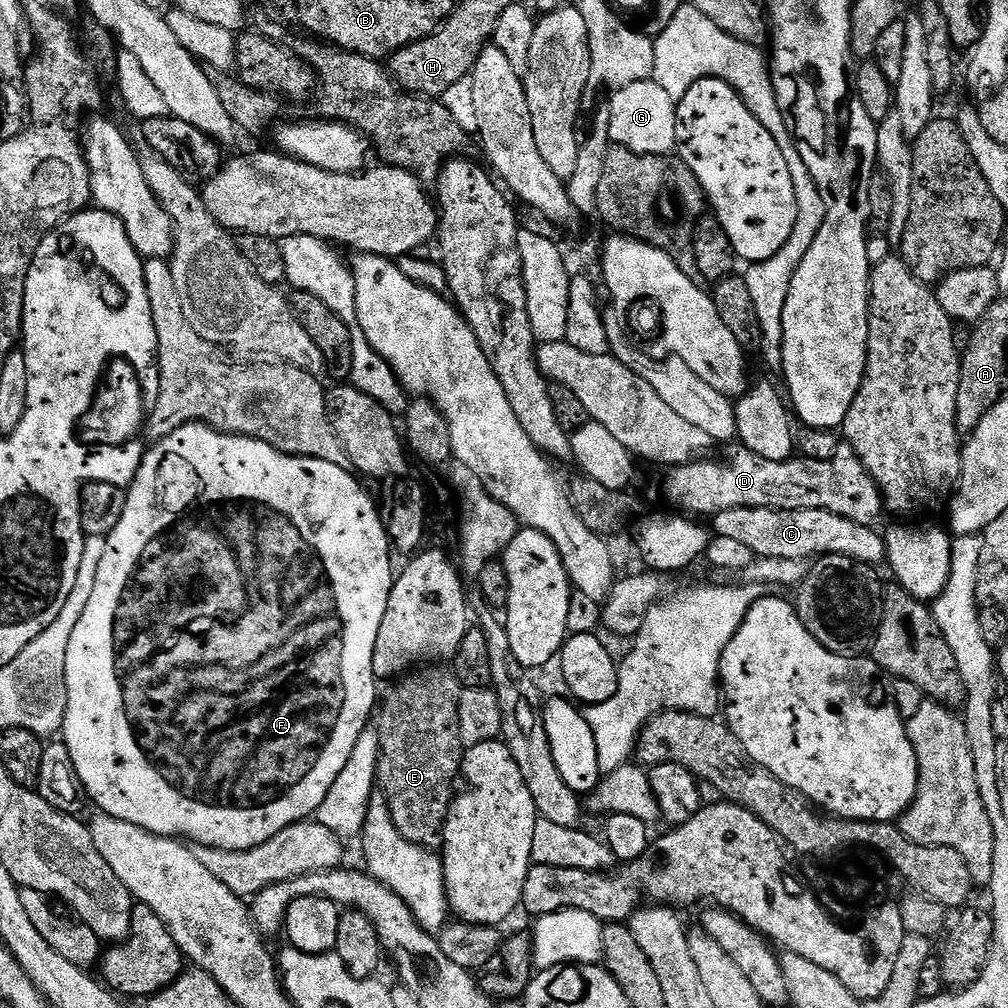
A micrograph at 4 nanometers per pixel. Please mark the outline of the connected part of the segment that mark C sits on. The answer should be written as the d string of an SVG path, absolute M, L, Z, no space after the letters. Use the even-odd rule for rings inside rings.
M726 508L715 513L716 536L722 538L735 538L743 542L753 557L756 558L794 558L795 560L811 561L822 556L849 556L863 564L880 566L885 563L888 548L884 544L884 536L876 533L875 527L858 522L850 522L850 518L842 518L826 510L813 508L799 508L798 510L782 510L781 508Z

